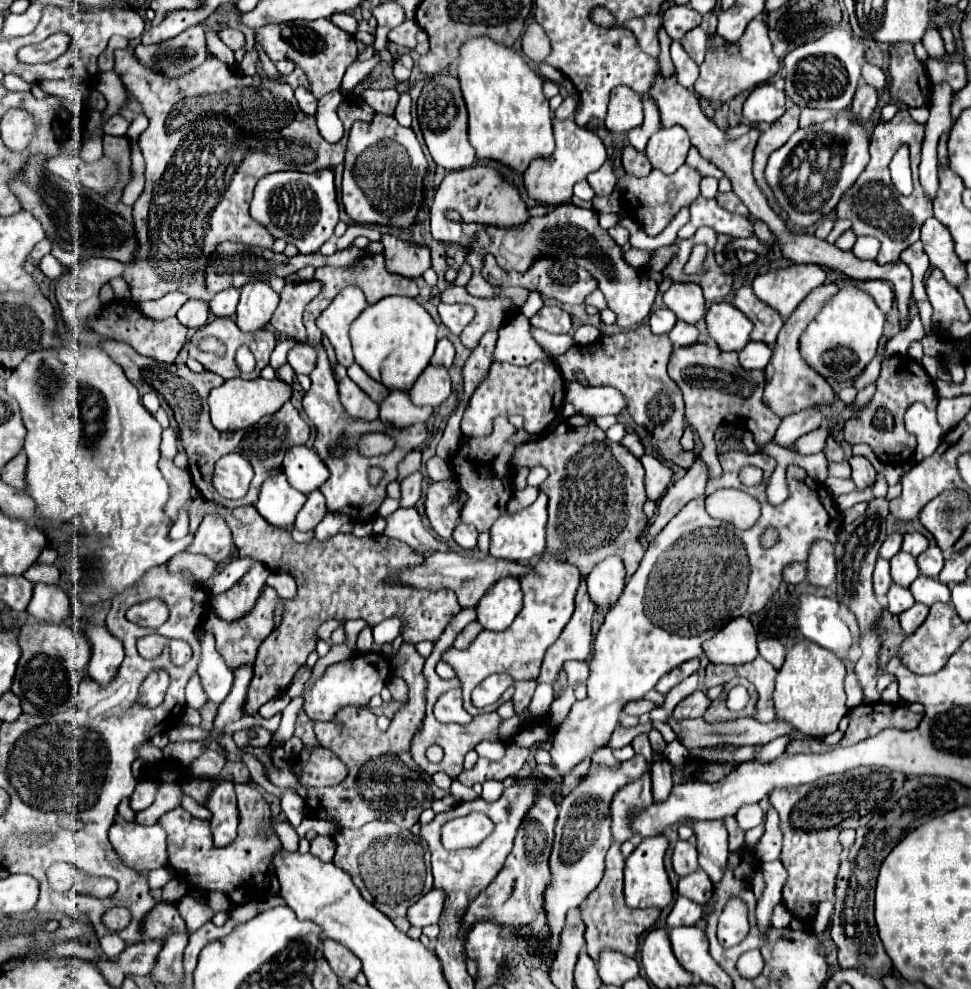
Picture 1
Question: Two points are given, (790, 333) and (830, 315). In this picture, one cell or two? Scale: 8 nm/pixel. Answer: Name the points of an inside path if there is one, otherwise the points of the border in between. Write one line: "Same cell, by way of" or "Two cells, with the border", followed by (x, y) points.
Two cells, with the border (812, 367), (804, 361), (800, 353), (800, 337), (810, 324), (810, 321), (814, 321), (814, 317), (833, 299), (833, 296), (837, 295), (840, 288)

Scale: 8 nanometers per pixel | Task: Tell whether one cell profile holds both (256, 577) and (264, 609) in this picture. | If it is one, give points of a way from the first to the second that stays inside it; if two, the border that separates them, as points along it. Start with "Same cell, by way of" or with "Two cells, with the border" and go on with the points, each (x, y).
Two cells, with the border (227, 621), (240, 619), (247, 612), (250, 612), (250, 609), (254, 607), (260, 596), (260, 591), (265, 586)

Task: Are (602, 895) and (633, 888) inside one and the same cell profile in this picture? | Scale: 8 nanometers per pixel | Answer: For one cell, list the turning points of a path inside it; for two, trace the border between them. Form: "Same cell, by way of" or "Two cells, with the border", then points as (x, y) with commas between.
Two cells, with the border (625, 859), (625, 867), (623, 872), (623, 890), (624, 897), (626, 903), (628, 904), (628, 907), (634, 909), (659, 907), (661, 910)

